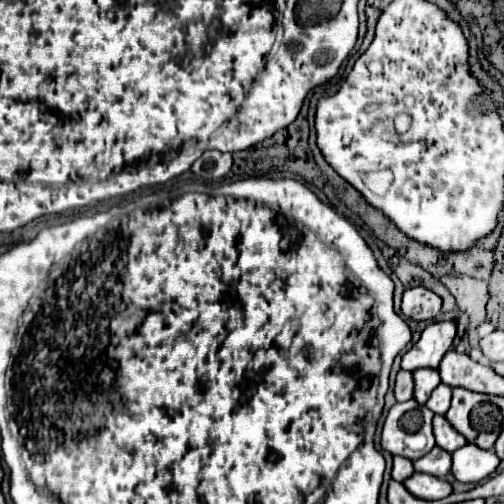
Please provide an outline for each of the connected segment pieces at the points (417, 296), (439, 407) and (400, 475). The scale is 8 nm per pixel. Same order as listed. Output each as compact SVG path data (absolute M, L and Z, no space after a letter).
M408 288L402 296L402 314L412 320L430 320L440 312L442 300L428 288Z
M440 384L440 386L432 392L432 396L430 396L430 400L426 402L426 406L428 406L428 410L432 410L434 414L444 416L446 410L450 408L450 400L452 400L452 388L446 386L446 384Z
M394 456L394 468L392 468L392 478L396 482L404 482L406 478L410 478L414 474L412 468L412 460L402 458L402 456Z

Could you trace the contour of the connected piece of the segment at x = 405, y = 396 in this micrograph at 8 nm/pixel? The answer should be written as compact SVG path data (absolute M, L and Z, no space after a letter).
M400 370L396 376L396 386L394 386L394 396L396 402L406 402L412 400L412 390L414 390L414 382L412 382L412 372Z

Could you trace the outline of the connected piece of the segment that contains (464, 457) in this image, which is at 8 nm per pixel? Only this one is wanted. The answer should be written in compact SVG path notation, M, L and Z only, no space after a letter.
M466 444L452 452L452 474L458 482L478 484L488 478L500 464L494 450L480 450L474 444Z

